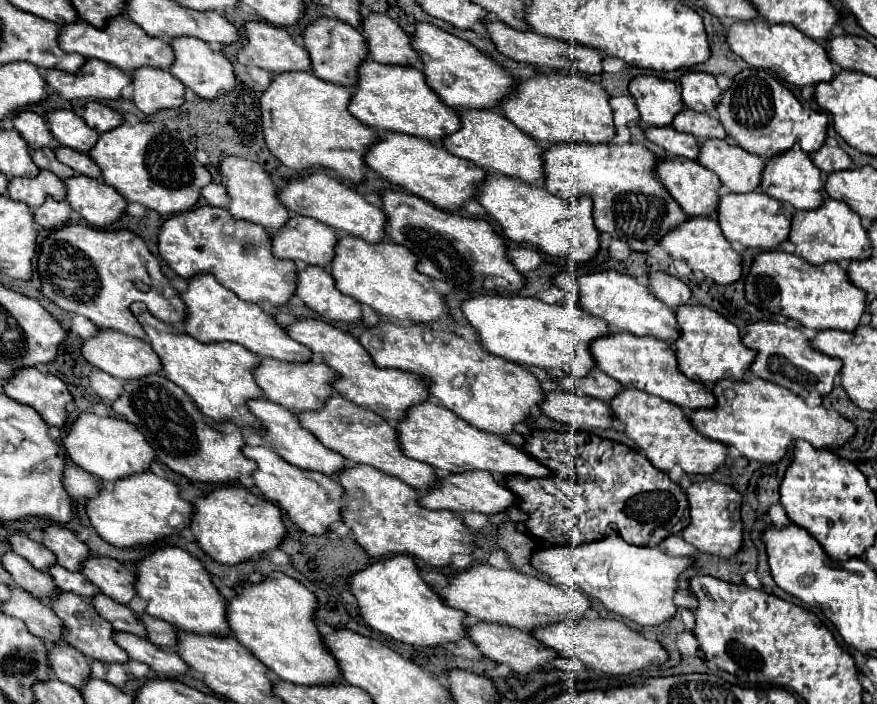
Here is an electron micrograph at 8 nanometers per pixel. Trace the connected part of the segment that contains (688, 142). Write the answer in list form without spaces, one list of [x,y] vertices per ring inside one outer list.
[[[646,128],[646,136],[650,142],[666,148],[670,156],[682,156],[688,160],[698,160],[698,140],[694,136],[688,136],[684,132],[678,132],[674,128]]]

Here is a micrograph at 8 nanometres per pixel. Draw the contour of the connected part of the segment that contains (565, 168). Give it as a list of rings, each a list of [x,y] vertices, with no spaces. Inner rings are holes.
[[[568,142],[568,144],[550,146],[550,148],[546,150],[544,158],[546,158],[546,160],[544,160],[546,190],[548,190],[550,194],[558,196],[558,198],[564,198],[564,200],[578,200],[578,198],[582,198],[582,196],[588,196],[588,198],[594,202],[594,222],[596,222],[596,228],[598,228],[600,232],[608,232],[612,238],[618,238],[618,240],[628,242],[634,252],[646,252],[646,250],[644,250],[644,244],[646,244],[648,248],[656,246],[656,244],[666,236],[666,232],[670,232],[672,228],[676,228],[676,226],[680,226],[684,220],[688,220],[688,216],[684,214],[684,210],[680,208],[680,204],[676,204],[676,200],[666,192],[666,188],[662,186],[662,182],[656,178],[656,174],[654,174],[656,154],[650,152],[644,144],[632,144],[632,142],[628,142],[628,144],[588,144],[588,142],[580,142],[580,144],[578,144],[578,142]]]

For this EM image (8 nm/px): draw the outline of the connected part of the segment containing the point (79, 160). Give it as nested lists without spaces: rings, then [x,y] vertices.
[[[60,146],[60,148],[56,150],[56,158],[58,158],[62,164],[74,168],[74,172],[84,174],[84,176],[88,176],[88,178],[100,178],[100,176],[102,176],[102,170],[96,166],[96,162],[94,162],[88,154],[82,154],[82,152],[76,152],[76,150],[72,150],[72,148]]]

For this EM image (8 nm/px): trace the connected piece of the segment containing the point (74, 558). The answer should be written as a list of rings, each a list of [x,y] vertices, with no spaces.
[[[58,524],[46,526],[44,546],[50,548],[58,564],[70,572],[78,572],[84,560],[90,556],[90,548],[84,542],[80,542],[68,528],[58,526]]]

